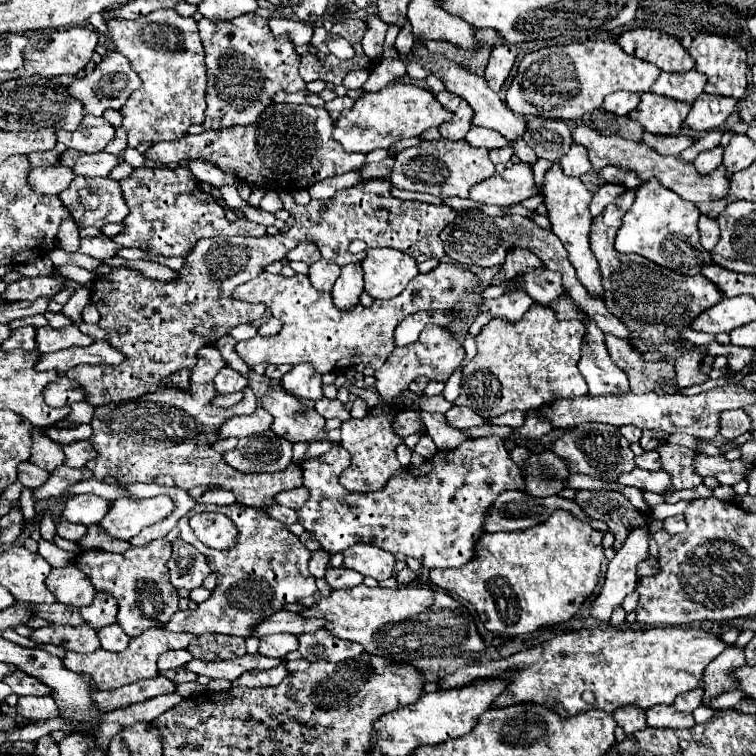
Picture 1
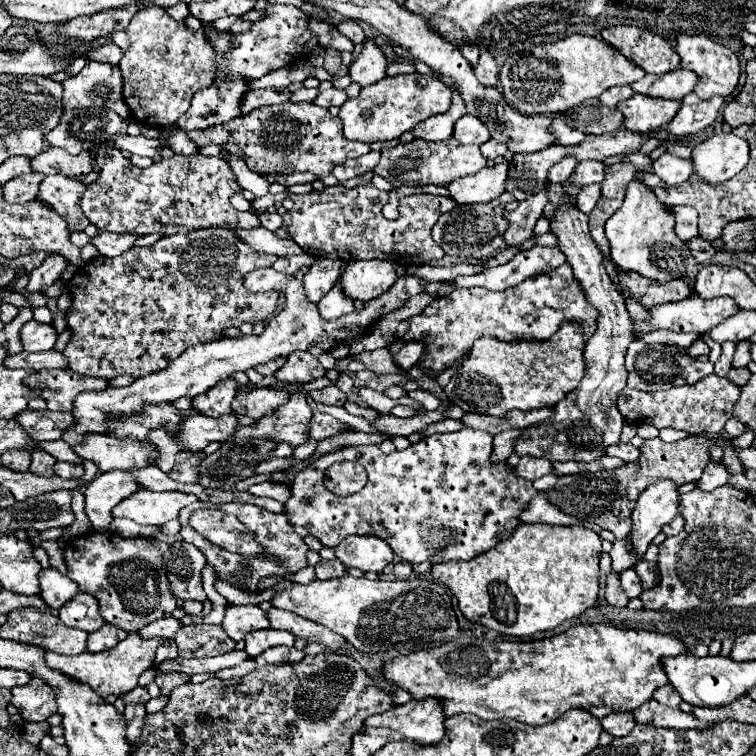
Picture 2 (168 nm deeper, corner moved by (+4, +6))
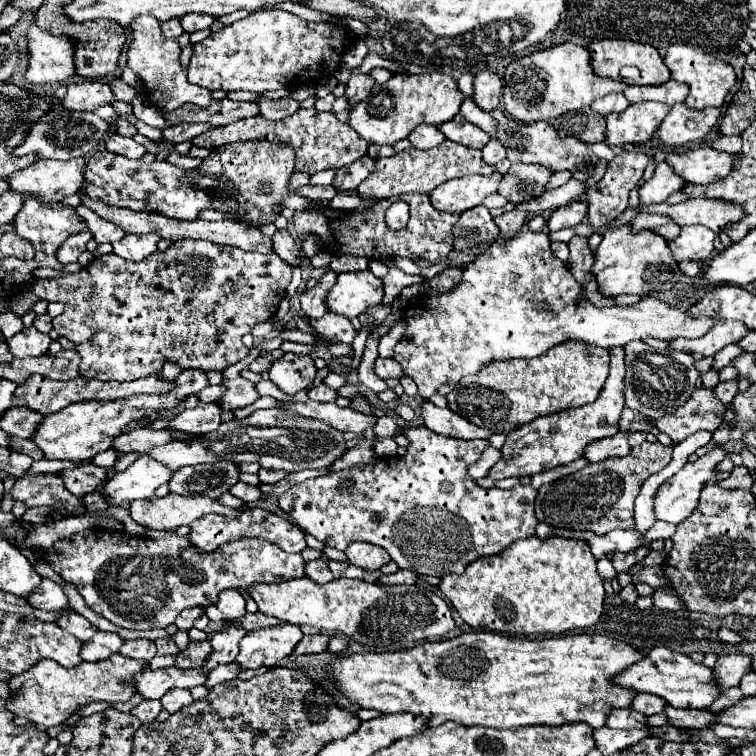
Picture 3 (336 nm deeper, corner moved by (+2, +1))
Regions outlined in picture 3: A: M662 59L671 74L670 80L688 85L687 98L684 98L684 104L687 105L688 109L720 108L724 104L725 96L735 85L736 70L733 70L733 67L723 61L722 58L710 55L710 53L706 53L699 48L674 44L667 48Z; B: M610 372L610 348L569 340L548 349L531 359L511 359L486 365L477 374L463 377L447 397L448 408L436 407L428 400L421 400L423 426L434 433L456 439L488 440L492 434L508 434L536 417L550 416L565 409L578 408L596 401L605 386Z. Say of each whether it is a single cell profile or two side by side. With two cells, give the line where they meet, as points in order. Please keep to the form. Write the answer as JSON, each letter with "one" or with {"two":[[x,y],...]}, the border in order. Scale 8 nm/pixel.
{"A":"one","B":{"two":[[448,408],[457,412],[472,424],[486,428],[491,434]]}}

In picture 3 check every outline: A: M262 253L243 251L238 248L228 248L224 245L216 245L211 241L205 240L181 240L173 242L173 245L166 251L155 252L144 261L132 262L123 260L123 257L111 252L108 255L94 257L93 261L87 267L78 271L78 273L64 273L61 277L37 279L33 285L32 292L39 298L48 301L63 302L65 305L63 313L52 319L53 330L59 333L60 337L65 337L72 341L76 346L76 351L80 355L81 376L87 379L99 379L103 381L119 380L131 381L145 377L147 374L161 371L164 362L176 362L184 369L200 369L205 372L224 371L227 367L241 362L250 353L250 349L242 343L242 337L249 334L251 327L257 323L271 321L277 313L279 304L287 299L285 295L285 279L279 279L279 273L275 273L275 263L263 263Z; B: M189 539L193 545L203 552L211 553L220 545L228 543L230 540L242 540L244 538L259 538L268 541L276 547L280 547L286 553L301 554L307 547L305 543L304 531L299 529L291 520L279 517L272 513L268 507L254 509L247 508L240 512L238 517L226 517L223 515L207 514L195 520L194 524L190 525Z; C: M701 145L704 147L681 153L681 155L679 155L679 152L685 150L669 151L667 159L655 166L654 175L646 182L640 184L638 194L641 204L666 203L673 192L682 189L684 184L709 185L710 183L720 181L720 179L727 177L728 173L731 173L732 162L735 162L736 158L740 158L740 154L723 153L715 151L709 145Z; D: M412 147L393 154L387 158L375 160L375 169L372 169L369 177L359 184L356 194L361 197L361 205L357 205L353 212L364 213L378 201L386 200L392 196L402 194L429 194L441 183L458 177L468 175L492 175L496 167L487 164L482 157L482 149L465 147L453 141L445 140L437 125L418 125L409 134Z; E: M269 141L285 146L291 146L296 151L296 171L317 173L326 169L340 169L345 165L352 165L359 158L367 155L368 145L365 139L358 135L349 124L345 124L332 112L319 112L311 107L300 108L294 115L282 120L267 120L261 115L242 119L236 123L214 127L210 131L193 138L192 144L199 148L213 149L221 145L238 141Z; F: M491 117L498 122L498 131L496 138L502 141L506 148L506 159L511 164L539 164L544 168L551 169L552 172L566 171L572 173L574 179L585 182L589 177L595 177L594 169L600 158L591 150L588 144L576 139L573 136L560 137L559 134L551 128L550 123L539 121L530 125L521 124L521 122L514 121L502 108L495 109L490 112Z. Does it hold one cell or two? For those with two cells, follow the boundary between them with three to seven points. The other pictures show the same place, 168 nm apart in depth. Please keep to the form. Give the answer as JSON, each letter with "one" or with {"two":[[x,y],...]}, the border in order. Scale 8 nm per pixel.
{"A":"one","B":"one","C":{"two":[[663,162],[673,172],[684,183]]},"D":{"two":[[444,140],[426,149],[412,146]]},"E":"one","F":"one"}

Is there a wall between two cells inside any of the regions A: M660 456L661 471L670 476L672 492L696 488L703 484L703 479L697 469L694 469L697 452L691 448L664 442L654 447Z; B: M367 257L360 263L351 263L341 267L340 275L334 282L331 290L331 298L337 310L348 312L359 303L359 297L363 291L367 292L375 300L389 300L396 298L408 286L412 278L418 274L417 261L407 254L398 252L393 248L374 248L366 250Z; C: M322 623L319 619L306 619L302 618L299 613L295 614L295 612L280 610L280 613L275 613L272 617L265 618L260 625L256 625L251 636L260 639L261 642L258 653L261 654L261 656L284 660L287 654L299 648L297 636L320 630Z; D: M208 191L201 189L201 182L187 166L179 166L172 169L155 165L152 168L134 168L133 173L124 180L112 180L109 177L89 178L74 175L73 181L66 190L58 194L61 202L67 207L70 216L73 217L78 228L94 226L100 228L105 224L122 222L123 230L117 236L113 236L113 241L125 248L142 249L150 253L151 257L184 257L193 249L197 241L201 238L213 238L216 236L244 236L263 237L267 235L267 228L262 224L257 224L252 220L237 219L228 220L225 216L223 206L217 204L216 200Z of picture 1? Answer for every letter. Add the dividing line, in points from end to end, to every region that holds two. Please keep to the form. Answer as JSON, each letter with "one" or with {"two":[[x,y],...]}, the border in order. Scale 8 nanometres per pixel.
{"A":"one","B":{"two":[[360,262],[362,276],[364,290]]},"C":{"two":[[296,636],[288,632],[277,632],[264,635],[260,639]]},"D":{"two":[[118,181],[120,195],[128,210],[122,223]]}}

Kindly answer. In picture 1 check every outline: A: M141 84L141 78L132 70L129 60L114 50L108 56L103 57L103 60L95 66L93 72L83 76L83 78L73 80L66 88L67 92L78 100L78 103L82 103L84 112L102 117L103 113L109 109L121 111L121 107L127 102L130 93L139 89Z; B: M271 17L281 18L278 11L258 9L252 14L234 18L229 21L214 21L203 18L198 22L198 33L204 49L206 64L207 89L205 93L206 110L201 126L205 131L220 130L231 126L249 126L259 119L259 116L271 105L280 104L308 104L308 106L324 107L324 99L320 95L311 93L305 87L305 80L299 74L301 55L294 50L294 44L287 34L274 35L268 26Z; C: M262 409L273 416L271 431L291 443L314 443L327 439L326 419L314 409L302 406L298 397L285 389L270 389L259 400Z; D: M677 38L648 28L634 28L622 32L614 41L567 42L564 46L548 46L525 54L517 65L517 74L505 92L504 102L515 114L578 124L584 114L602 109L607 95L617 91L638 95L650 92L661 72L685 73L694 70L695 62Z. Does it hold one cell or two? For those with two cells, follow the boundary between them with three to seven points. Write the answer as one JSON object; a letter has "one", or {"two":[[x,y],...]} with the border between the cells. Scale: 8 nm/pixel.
{"A":"one","B":{"two":[[305,89],[298,89],[295,92],[277,92],[272,97],[272,102]]},"C":"one","D":{"two":[[615,39],[616,43],[626,53],[650,62],[661,71]]}}

